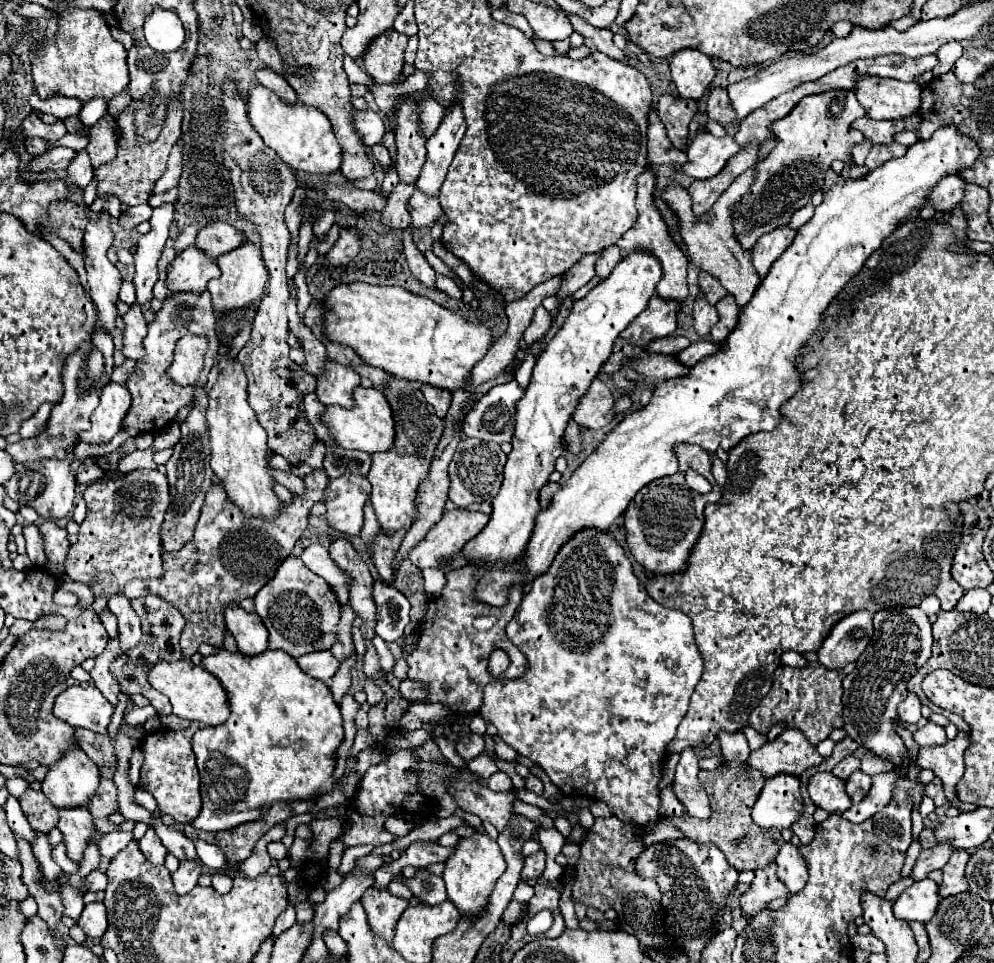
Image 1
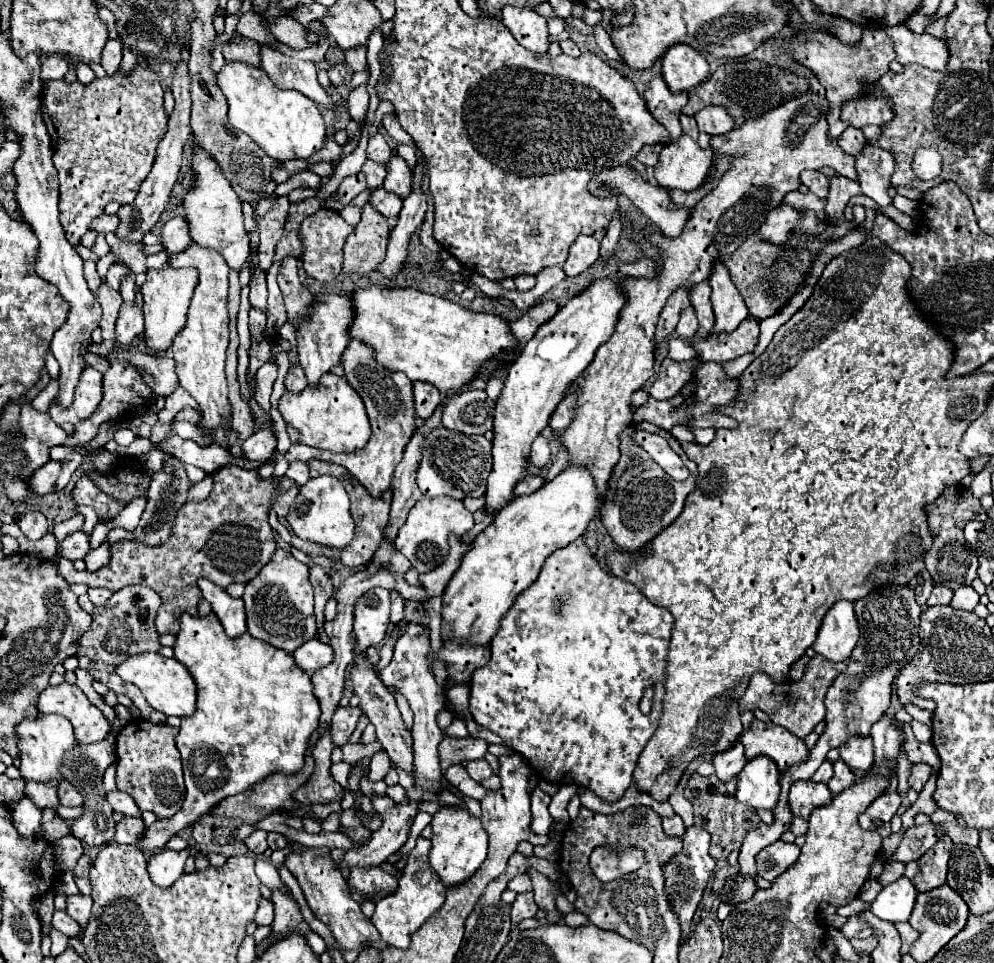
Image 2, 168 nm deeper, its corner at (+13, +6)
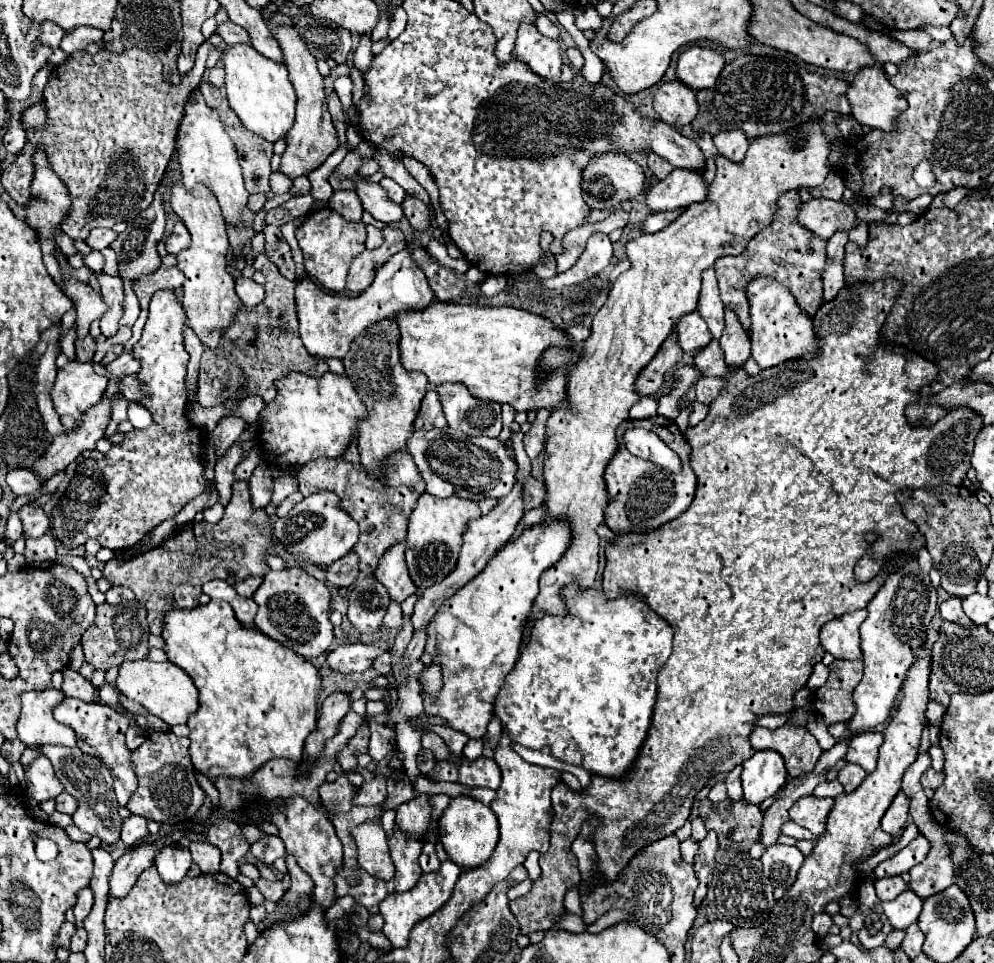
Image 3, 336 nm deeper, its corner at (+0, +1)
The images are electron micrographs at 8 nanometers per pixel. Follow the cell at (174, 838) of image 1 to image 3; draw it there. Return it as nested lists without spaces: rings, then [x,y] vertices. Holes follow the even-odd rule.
[[[66,697],[62,701],[62,705],[54,711],[54,717],[58,723],[74,729],[78,747],[86,755],[94,755],[108,765],[110,775],[112,775],[112,787],[116,793],[116,801],[120,807],[126,807],[128,797],[132,797],[132,793],[136,791],[136,775],[134,775],[134,765],[132,765],[132,753],[124,743],[124,733],[126,733],[130,721],[110,707],[102,707],[96,703],[84,703],[80,699],[72,699],[72,697]]]

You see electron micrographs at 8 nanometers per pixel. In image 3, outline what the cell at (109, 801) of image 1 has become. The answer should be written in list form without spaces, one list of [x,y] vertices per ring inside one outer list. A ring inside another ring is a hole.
[[[60,793],[56,797],[56,811],[72,815],[76,811],[76,799],[72,795],[68,795],[68,793]]]

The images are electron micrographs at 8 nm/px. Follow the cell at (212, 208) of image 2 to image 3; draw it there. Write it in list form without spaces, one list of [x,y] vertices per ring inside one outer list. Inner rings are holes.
[[[196,87],[190,93],[188,101],[184,103],[184,117],[178,127],[174,153],[176,153],[176,159],[182,169],[184,185],[188,185],[188,189],[192,189],[192,185],[196,185],[196,183],[208,185],[212,189],[212,193],[216,193],[216,197],[218,197],[226,223],[242,225],[240,213],[246,207],[248,191],[244,189],[236,147],[232,143],[232,139],[228,137],[228,133],[224,131],[224,125],[220,121],[220,115],[216,113],[216,109],[210,109],[206,105],[206,101],[200,93],[200,87]]]

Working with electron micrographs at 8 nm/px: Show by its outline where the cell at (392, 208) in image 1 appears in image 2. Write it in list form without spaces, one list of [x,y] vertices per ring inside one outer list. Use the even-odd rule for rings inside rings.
[[[371,202],[363,206],[361,222],[349,234],[345,242],[345,260],[343,272],[365,274],[375,270],[385,256],[389,240],[389,224],[387,218],[381,216]]]

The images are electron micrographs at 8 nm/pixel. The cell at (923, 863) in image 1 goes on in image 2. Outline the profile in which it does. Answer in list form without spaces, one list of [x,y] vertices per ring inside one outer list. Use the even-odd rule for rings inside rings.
[[[887,862],[883,874],[879,876],[879,882],[881,882],[883,886],[887,886],[887,884],[895,882],[897,878],[901,878],[903,874],[905,874],[905,864],[903,864],[903,862]]]

